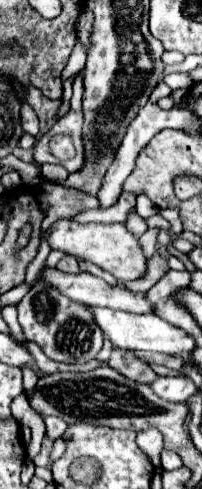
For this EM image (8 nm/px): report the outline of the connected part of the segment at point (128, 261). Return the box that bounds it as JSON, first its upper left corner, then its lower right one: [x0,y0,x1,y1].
[43,218,145,280]

